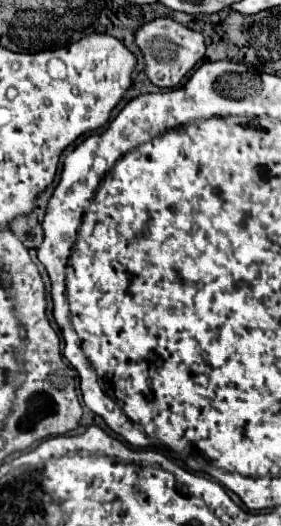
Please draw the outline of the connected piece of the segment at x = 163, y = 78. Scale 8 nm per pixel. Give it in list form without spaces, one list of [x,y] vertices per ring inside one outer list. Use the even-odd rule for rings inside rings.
[[[156,18],[154,22],[144,24],[136,32],[136,44],[144,54],[148,78],[160,88],[176,88],[184,80],[184,76],[198,64],[198,60],[204,58],[206,52],[204,36],[174,22],[172,18]]]

